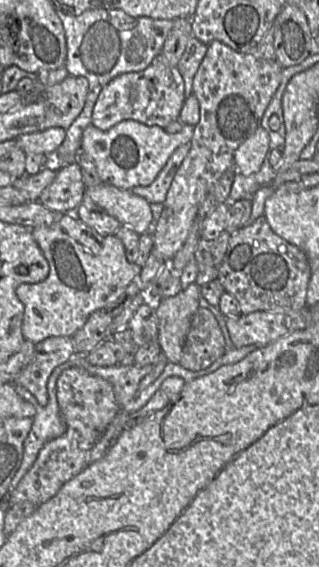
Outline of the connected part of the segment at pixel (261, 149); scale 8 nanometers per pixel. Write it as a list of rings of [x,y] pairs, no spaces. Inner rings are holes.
[[[260,125],[234,152],[237,172],[244,176],[256,173],[261,168],[268,151],[270,136]]]

